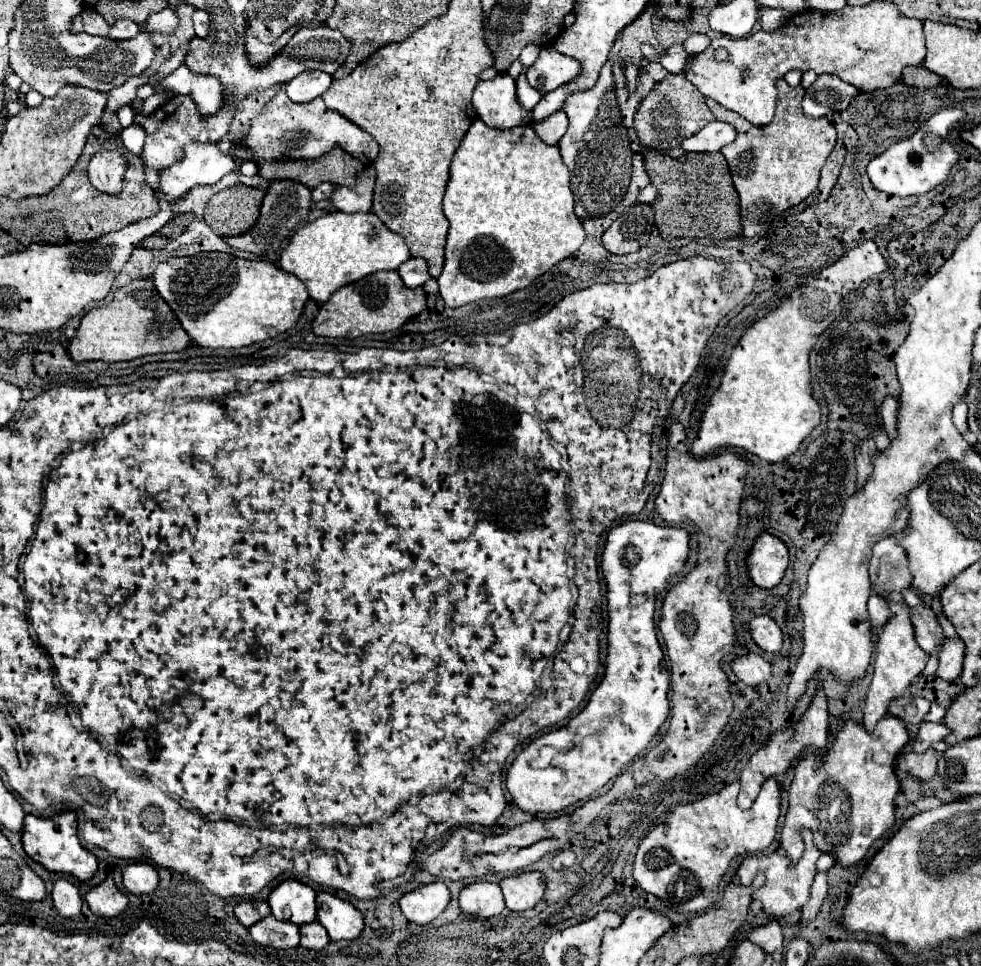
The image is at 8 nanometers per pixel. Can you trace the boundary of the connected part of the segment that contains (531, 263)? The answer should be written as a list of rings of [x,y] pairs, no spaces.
[[[475,120],[469,128],[469,132],[465,134],[463,142],[459,144],[455,156],[453,156],[453,162],[451,162],[451,168],[449,168],[449,182],[447,182],[447,190],[445,190],[445,198],[443,198],[443,212],[449,220],[449,236],[447,236],[447,244],[445,244],[445,264],[443,264],[443,272],[439,274],[437,282],[439,282],[439,294],[441,298],[445,300],[447,306],[451,308],[459,308],[459,306],[465,306],[469,302],[475,302],[475,300],[483,300],[483,298],[497,298],[497,296],[507,296],[511,292],[517,292],[517,290],[523,290],[527,288],[529,284],[533,284],[535,278],[539,278],[541,274],[545,274],[551,266],[555,266],[557,262],[569,258],[573,252],[579,250],[579,246],[583,244],[585,240],[585,230],[583,230],[583,224],[581,220],[575,216],[573,208],[575,208],[575,198],[573,198],[573,192],[571,192],[571,182],[569,182],[569,170],[567,166],[563,164],[561,160],[561,154],[559,154],[559,148],[557,146],[551,146],[551,144],[545,144],[535,128],[531,124],[525,124],[525,126],[515,126],[515,128],[509,128],[509,130],[497,130],[497,128],[489,128],[487,124],[481,124],[481,120]]]

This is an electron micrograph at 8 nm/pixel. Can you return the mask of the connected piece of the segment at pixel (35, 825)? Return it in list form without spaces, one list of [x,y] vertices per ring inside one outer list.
[[[63,812],[55,818],[37,818],[37,816],[29,814],[25,820],[25,828],[21,832],[21,840],[23,840],[23,848],[25,848],[27,856],[51,872],[73,874],[81,882],[87,882],[95,876],[95,872],[99,868],[97,858],[91,852],[87,852],[77,838],[75,812]]]

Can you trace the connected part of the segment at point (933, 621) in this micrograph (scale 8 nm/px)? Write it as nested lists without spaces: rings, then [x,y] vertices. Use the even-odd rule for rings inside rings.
[[[905,588],[903,596],[905,596],[905,604],[913,610],[913,626],[917,632],[917,644],[921,644],[925,652],[937,656],[937,644],[945,640],[945,634],[935,612],[911,588]]]

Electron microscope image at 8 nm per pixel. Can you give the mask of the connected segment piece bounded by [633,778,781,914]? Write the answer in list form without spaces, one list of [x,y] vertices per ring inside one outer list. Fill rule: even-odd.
[[[769,778],[749,810],[737,806],[739,784],[733,782],[721,792],[703,800],[677,806],[663,824],[655,826],[639,844],[633,878],[647,892],[663,900],[679,914],[709,910],[719,898],[719,882],[729,864],[741,854],[763,852],[775,838],[779,818],[779,784]]]

